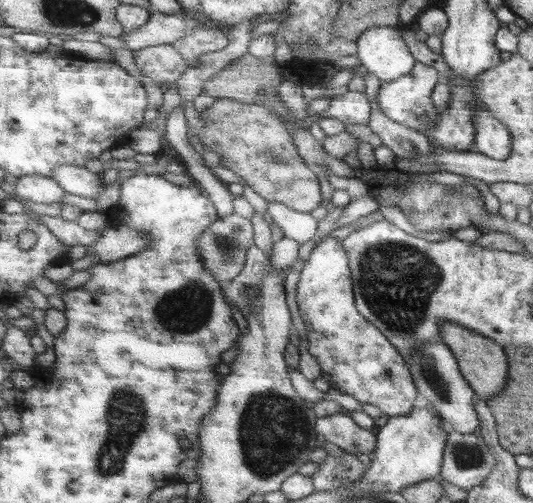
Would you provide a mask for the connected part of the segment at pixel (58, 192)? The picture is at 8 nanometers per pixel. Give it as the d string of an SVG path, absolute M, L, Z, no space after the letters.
M41 174L23 176L16 182L16 197L37 204L61 204L65 189L52 177Z

